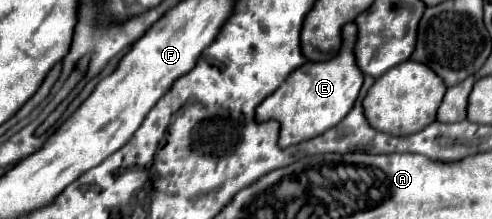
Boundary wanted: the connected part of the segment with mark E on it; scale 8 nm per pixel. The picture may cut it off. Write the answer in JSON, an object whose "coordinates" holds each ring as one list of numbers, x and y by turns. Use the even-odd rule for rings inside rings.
{"coordinates":[[346,23,342,29,342,47,334,59,304,63,302,67,292,71,286,83,280,85,270,97,266,97,262,105,256,109,256,121,276,119,282,125,278,139,278,145,282,149,322,135,348,115,354,101,358,99,364,81,364,75,360,75,360,69,356,67,356,55,352,55,354,45,356,23]]}

